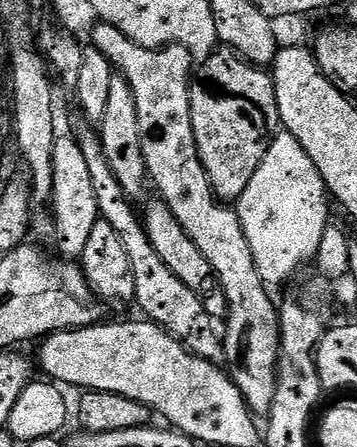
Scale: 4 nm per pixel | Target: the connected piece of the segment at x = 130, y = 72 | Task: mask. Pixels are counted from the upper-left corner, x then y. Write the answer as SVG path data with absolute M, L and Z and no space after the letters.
M97 24L93 30L93 42L91 42L92 49L103 52L103 56L109 58L109 63L114 66L120 74L120 77L126 78L129 82L130 88L133 89L135 96L135 108L139 108L139 136L143 140L143 156L145 163L149 169L149 176L152 185L157 185L160 201L167 204L167 208L171 208L171 212L175 216L175 220L179 220L179 224L183 228L183 232L187 232L187 236L191 236L191 240L195 244L195 248L199 248L199 252L203 252L203 256L207 256L207 264L211 264L214 275L219 279L221 277L221 286L225 289L225 298L230 302L229 306L229 323L225 326L225 334L223 330L223 341L225 344L225 362L227 363L227 373L233 379L233 383L239 388L239 392L243 396L243 400L248 404L250 410L254 415L265 416L268 415L271 404L275 400L275 392L277 391L277 368L281 361L281 316L279 313L278 303L273 303L273 298L268 294L267 284L259 276L259 268L255 268L255 256L251 254L251 244L247 242L247 236L243 230L243 224L236 209L232 205L226 204L220 198L217 198L216 192L212 190L211 180L208 179L208 174L204 170L203 164L200 162L199 148L196 147L195 134L192 131L191 122L191 104L190 98L190 85L191 75L195 70L195 63L193 57L190 56L189 50L186 46L162 46L160 50L152 50L151 48L143 48L139 44L135 44L135 40L131 40L127 36L123 36L123 32L119 32L113 26L104 24Z

